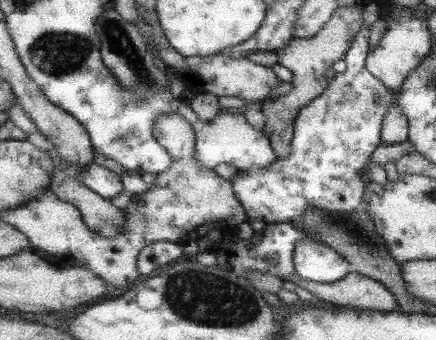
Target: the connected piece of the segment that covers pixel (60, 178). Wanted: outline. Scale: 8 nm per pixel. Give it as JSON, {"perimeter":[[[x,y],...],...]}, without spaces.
{"perimeter":[[[70,170],[54,172],[54,194],[76,206],[90,230],[104,237],[116,237],[126,228],[126,211],[116,208],[111,199],[82,184]]]}

